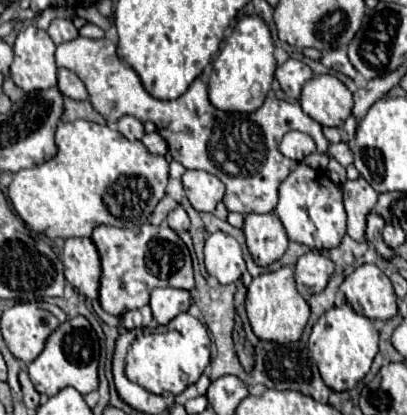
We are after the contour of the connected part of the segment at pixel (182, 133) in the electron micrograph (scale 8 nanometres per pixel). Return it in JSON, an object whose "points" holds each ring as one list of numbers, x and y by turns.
{"points":[[79,36,71,42,63,42,63,46,57,46,55,60,59,68,67,68,83,78,91,106,107,122,115,124,123,116,153,122,157,132,167,140,173,160,181,162,185,168,215,174,227,188,223,204,229,212,239,212,245,216,251,212,275,210,279,200,277,190,285,178,285,166,269,166,269,162,277,162,279,140,291,128,315,128,301,132,307,132,315,140,317,152,327,152,329,146,321,126,307,114,301,114,303,110,297,102,267,98,263,106,251,114,221,112,209,102,208,86,203,78,195,78,189,90,177,100,157,100,145,92,135,70,117,56,113,42]]}

